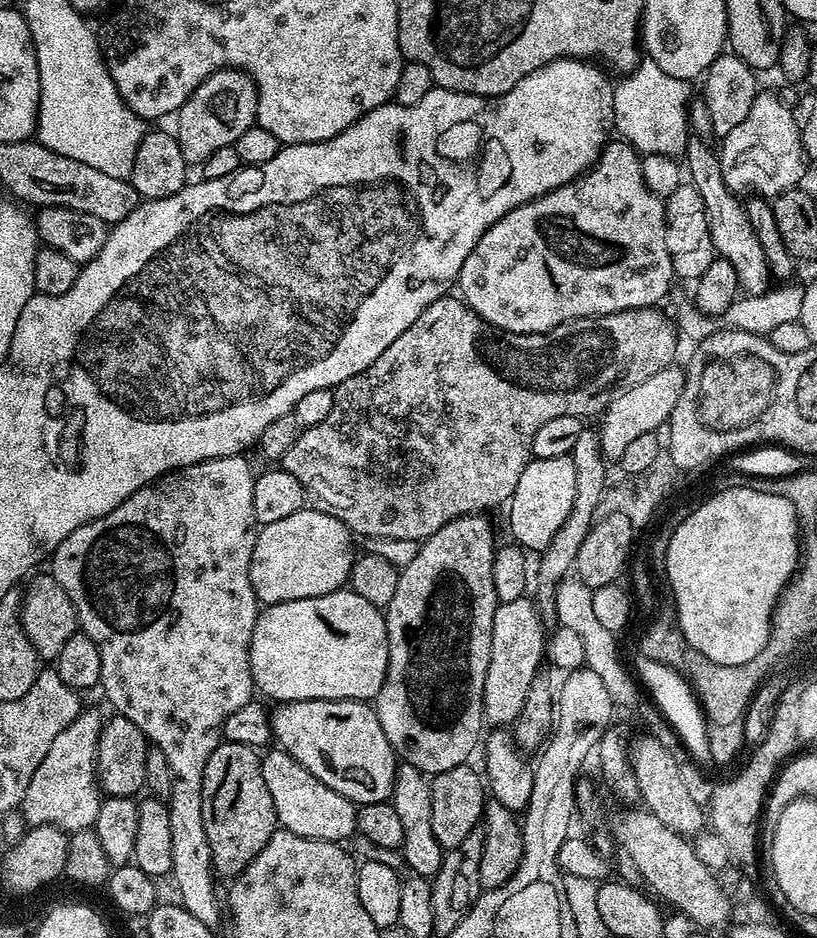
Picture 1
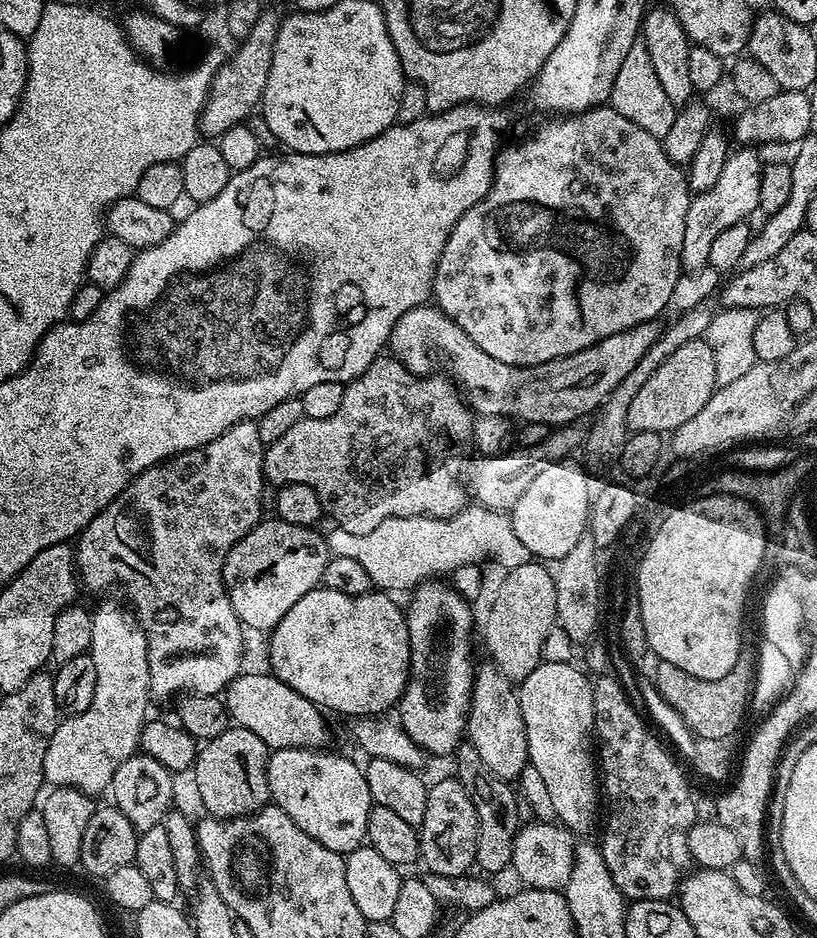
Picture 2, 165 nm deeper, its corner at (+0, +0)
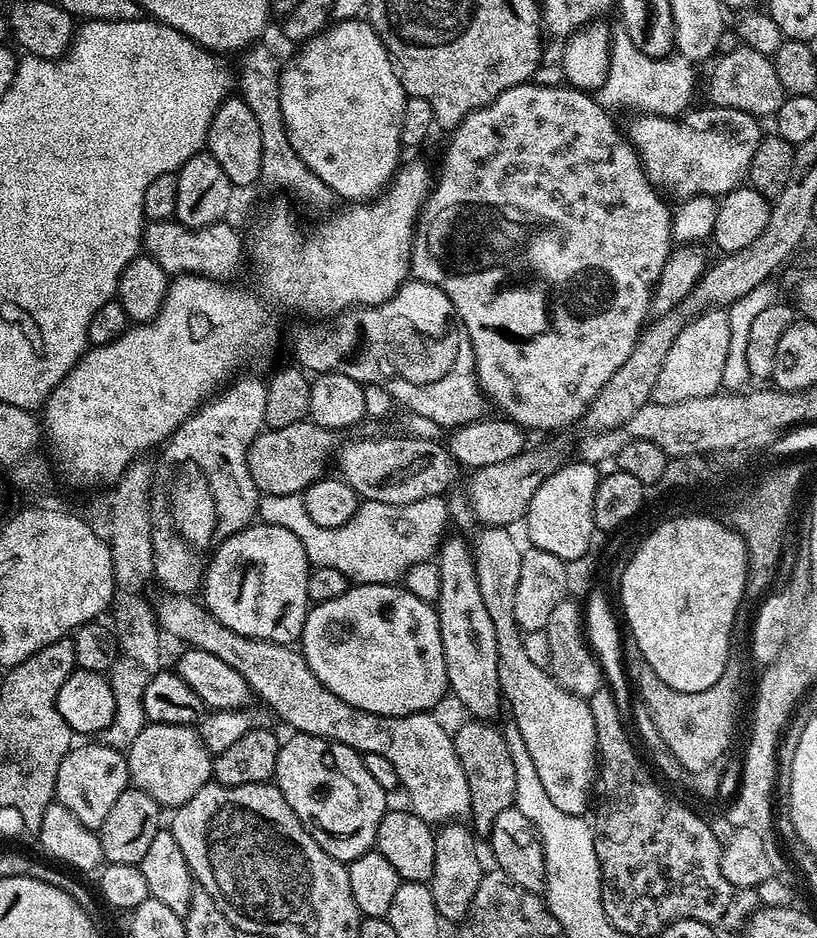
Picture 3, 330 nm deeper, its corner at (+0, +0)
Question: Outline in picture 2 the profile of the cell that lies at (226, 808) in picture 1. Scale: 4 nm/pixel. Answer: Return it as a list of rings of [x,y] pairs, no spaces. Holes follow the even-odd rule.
[[[229,726],[218,738],[203,741],[194,765],[196,792],[209,817],[232,820],[235,816],[251,816],[269,803],[268,745],[251,730]]]

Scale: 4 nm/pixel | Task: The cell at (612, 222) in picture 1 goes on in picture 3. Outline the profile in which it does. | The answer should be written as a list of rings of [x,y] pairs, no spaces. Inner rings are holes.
[[[536,83],[519,84],[498,94],[494,102],[474,110],[451,133],[452,141],[444,152],[440,172],[438,168],[434,187],[416,221],[416,231],[412,237],[411,275],[438,286],[438,290],[442,290],[442,294],[454,302],[454,310],[458,310],[470,334],[476,355],[476,378],[485,397],[491,403],[493,400],[504,411],[501,413],[521,428],[552,432],[555,428],[570,427],[575,420],[577,423],[602,386],[613,378],[614,372],[634,350],[652,311],[652,293],[662,274],[662,266],[666,266],[666,258],[674,247],[673,209],[656,185],[648,181],[636,147],[622,128],[612,121],[613,113],[601,105],[595,95],[571,86],[555,88],[552,84]]]

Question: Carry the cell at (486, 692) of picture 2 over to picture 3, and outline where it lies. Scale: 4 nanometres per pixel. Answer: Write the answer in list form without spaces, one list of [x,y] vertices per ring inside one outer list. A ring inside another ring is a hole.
[[[449,535],[438,553],[440,596],[434,605],[442,634],[442,654],[446,662],[448,687],[464,703],[472,718],[492,718],[502,706],[498,682],[498,641],[489,611],[482,602],[475,577],[475,562],[467,539]]]

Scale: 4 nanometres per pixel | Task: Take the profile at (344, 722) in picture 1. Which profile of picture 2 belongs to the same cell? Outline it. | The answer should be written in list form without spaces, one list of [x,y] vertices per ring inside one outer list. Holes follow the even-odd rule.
[[[248,672],[236,677],[228,685],[223,693],[222,699],[228,708],[231,723],[237,728],[251,730],[253,734],[258,734],[262,742],[268,745],[269,749],[278,748],[318,748],[323,749],[328,740],[328,724],[324,721],[325,713],[317,704],[302,698],[302,694],[294,691],[286,682],[282,682],[277,676],[264,672]]]

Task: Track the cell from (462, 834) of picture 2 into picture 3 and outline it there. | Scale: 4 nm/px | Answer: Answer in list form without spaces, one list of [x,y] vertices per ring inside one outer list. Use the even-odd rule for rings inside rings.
[[[449,822],[436,832],[434,842],[434,874],[430,881],[434,906],[441,921],[463,921],[469,914],[474,894],[477,893],[479,880],[486,871],[480,865],[480,856],[476,853],[477,837],[473,829],[464,822]]]

